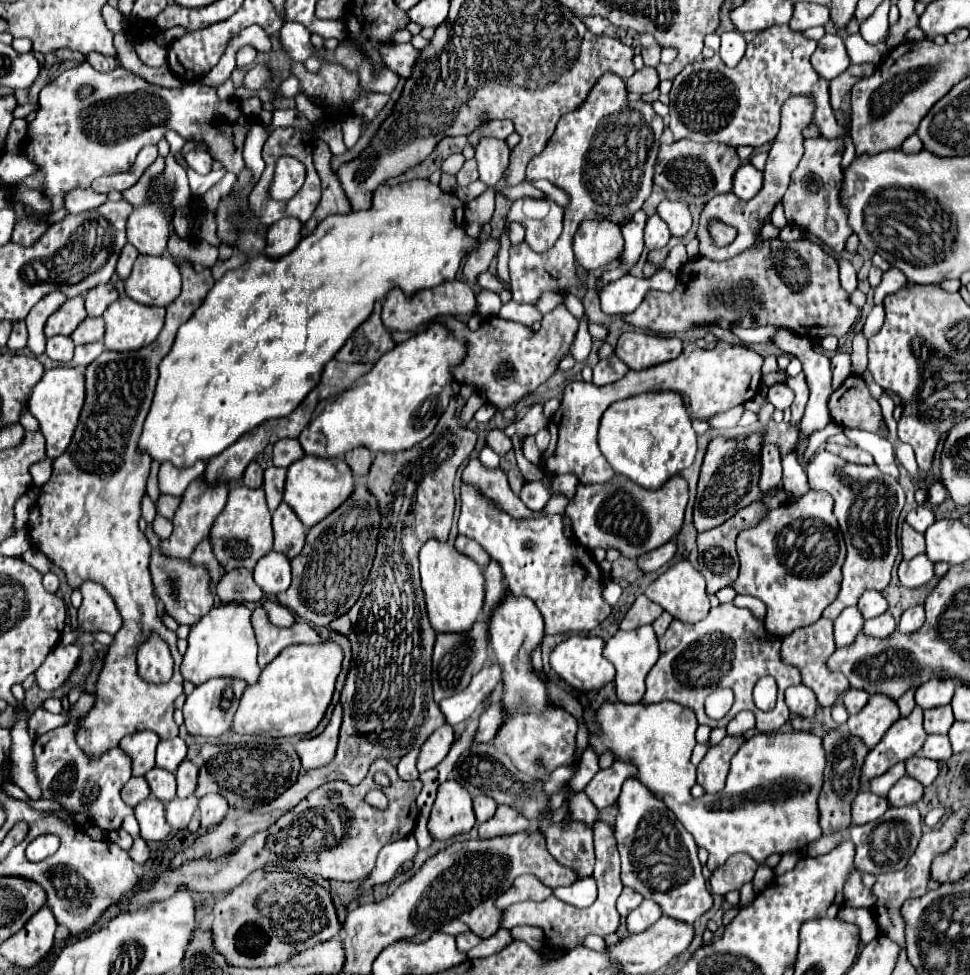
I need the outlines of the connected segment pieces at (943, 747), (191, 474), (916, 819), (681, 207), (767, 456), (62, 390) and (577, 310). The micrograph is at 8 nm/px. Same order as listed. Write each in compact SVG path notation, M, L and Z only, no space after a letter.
M929 735L921 755L933 761L947 761L951 757L951 745L949 745L949 737L947 735Z
M169 461L161 463L159 469L159 489L161 493L181 497L191 481L201 477L205 471L205 463L197 461L195 467L175 467Z
M905 805L905 807L889 807L883 817L865 823L865 825L853 825L849 829L851 841L855 843L855 867L865 873L889 873L899 871L907 865L907 859L915 853L919 841L921 841L921 815L917 805Z
M661 201L657 207L657 215L669 225L673 237L683 237L691 229L691 213L689 207L681 201Z
M767 445L765 449L761 449L761 477L759 477L759 489L763 493L767 493L769 489L773 489L775 485L781 483L781 463L779 463L781 455L777 451L777 447Z
M55 367L45 371L43 379L35 385L31 399L29 399L29 411L39 421L41 433L47 441L47 457L61 455L75 433L75 427L79 423L79 415L85 403L85 371L77 367Z
M570 292L565 293L564 305L567 307L568 311L571 311L571 315L576 319L579 319L583 315L583 303L579 297L576 295L571 295Z

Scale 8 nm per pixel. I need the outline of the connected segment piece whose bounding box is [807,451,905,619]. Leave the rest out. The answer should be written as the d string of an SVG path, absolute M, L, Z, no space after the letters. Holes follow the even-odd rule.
M821 451L811 459L807 475L811 489L821 489L833 495L835 517L847 545L841 591L837 599L823 611L823 615L827 615L829 619L837 619L845 607L857 605L859 597L865 591L883 591L889 585L891 567L897 557L897 541L891 539L897 531L897 519L905 503L905 493L897 479L881 473L877 465L853 465L827 451ZM849 533L855 535L857 541L849 541Z

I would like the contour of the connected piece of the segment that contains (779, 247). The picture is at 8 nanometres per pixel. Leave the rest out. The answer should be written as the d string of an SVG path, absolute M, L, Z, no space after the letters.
M757 239L757 243L751 249L743 251L739 257L721 263L697 257L695 261L685 263L683 271L677 277L677 289L673 293L649 291L639 309L631 315L625 315L625 321L635 327L653 329L659 333L679 333L687 329L697 329L703 323L717 323L723 329L729 329L731 325L785 325L791 327L797 335L819 343L827 335L843 337L857 321L859 313L859 307L849 301L849 293L839 283L839 263L819 245L805 239L791 243L783 243L779 239L761 243L761 239Z

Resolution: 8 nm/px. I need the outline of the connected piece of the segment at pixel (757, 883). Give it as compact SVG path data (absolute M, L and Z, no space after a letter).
M761 865L761 867L757 869L757 873L755 873L755 879L753 879L753 887L755 887L755 893L763 891L763 887L767 887L767 885L771 883L771 879L773 879L773 871L771 871L769 867Z

